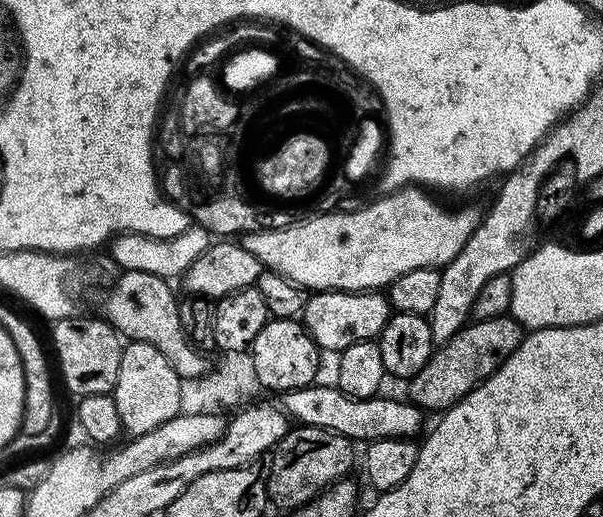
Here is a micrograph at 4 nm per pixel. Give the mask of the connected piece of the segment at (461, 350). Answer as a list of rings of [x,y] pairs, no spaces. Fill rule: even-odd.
[[[509,314],[471,322],[454,334],[448,342],[441,344],[428,361],[428,365],[424,365],[424,369],[420,369],[420,373],[414,376],[409,384],[409,394],[412,396],[413,402],[427,412],[441,413],[447,411],[452,405],[456,405],[461,401],[473,387],[483,383],[505,359],[512,357],[512,353],[516,353],[516,349],[522,343],[523,338],[523,326],[517,320],[511,318]]]

